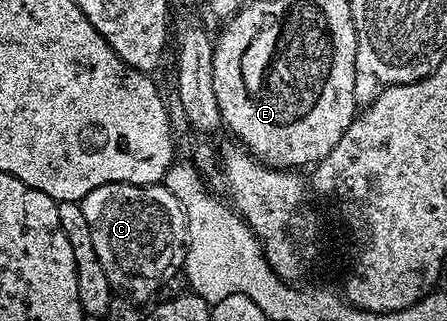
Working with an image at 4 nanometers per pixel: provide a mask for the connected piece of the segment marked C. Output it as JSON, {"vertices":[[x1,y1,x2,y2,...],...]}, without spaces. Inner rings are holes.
{"vertices":[[114,182,101,188,93,188,79,203,85,220,89,220,89,232,93,232,93,249,105,276,109,276,112,291,134,300,136,303,150,303,158,295,159,289,168,280,174,279,175,273,184,269,187,260,187,217,173,192,166,190,162,184,138,186]]}

